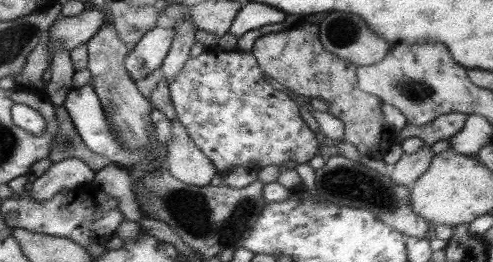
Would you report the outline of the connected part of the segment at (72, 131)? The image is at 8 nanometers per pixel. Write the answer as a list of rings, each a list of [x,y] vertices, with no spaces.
[[[54,105],[54,108],[56,108],[56,120],[58,120],[58,133],[52,136],[52,147],[48,153],[48,158],[52,163],[66,158],[82,158],[95,173],[111,163],[108,158],[90,151],[84,145],[64,106]]]

